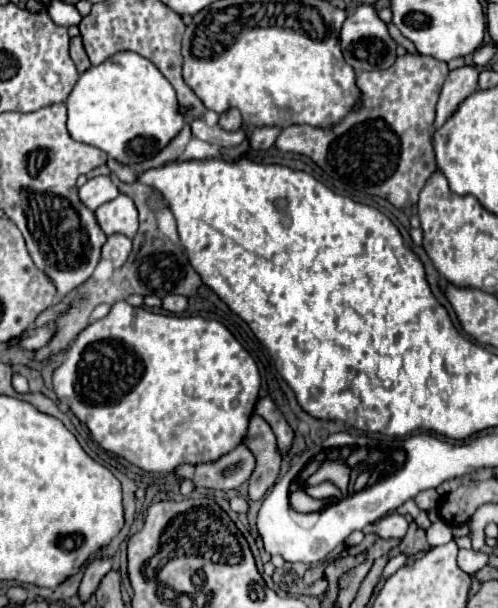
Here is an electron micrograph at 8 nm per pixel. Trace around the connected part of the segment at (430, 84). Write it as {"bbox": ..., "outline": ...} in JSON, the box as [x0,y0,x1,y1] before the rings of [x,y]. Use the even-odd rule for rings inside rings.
{"bbox":[275,54,449,208],"outline":[[[411,54],[399,56],[387,70],[361,72],[357,76],[357,86],[363,92],[363,108],[359,112],[351,112],[331,130],[289,126],[277,136],[275,148],[309,156],[331,178],[341,180],[353,190],[381,196],[395,208],[413,206],[417,204],[417,196],[427,178],[437,170],[431,144],[431,124],[435,120],[435,104],[447,74],[449,68],[445,62]],[[373,136],[381,136],[383,148],[379,146],[379,152],[373,152],[377,146],[367,144],[367,138],[371,142]]]}

